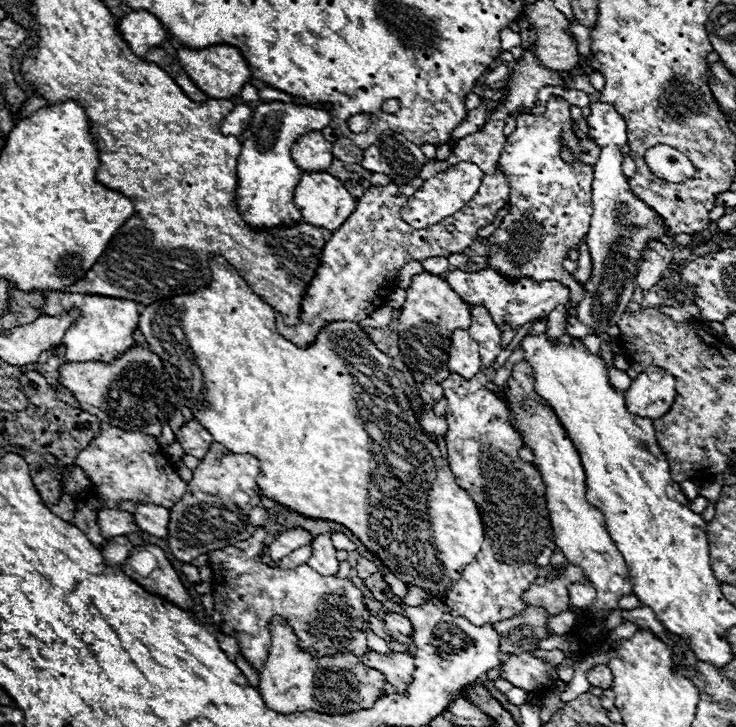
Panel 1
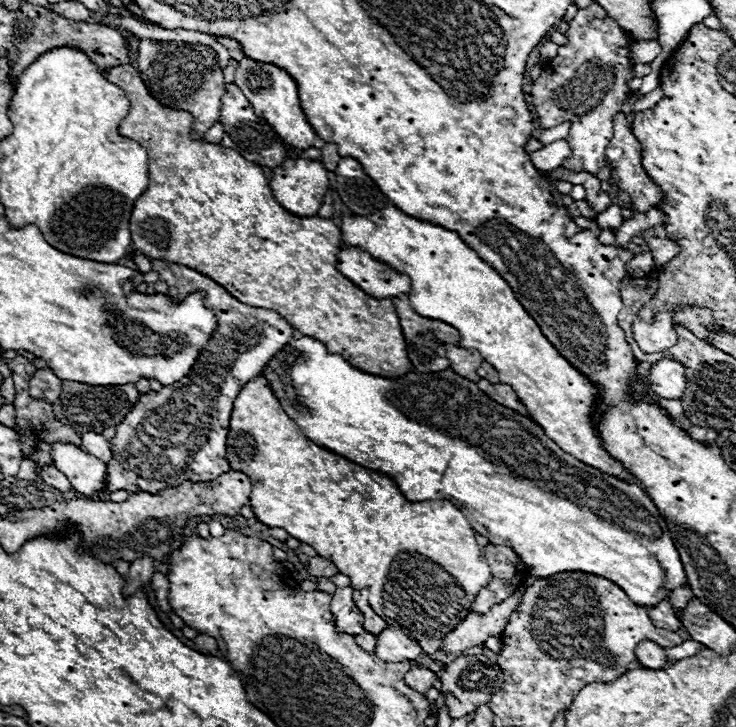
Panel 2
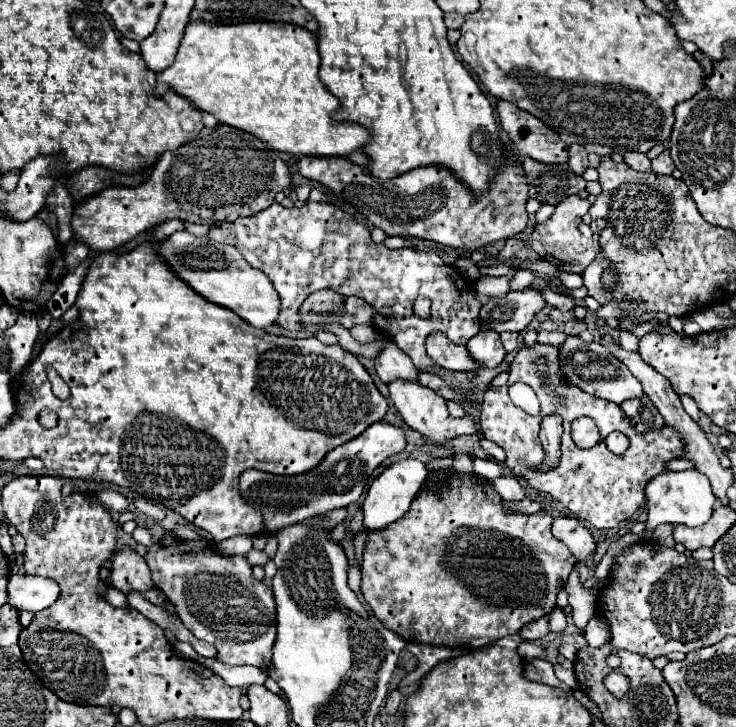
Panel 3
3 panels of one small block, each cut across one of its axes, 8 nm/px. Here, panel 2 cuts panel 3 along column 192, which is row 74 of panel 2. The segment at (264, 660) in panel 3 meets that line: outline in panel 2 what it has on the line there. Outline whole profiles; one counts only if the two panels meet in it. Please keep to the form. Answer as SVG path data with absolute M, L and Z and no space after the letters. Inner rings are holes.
M596 2L588 8L580 8L568 24L568 44L562 46L558 56L546 64L546 72L534 80L532 104L536 106L542 128L554 128L562 122L570 122L566 142L570 144L572 154L562 162L562 166L572 172L596 174L606 166L604 150L614 134L614 116L622 110L624 100L632 92L628 88L628 80L634 78L634 62L630 58L634 38L608 18L606 10Z

